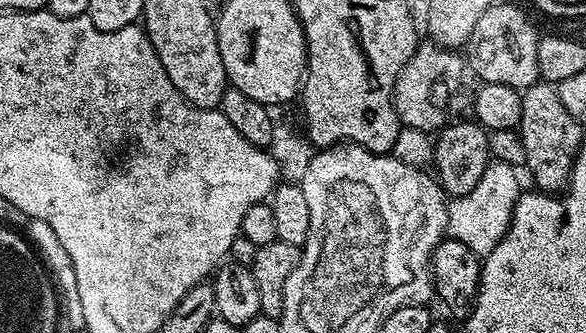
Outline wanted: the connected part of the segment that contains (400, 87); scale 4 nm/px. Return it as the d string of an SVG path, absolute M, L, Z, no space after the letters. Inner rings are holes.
M424 40L417 45L416 51L410 56L410 60L398 72L392 103L396 109L396 115L400 117L403 125L421 132L436 132L449 121L448 105L460 86L460 77L466 74L466 62L460 58L455 49L440 46L434 41Z

